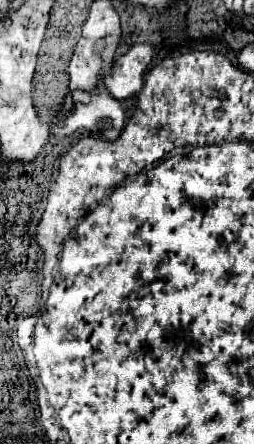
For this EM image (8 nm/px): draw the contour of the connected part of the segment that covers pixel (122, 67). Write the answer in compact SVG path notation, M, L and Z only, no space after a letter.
M148 44L132 46L124 56L120 56L112 70L104 76L104 84L112 96L130 98L140 92L144 82L144 72L154 56L154 48Z

